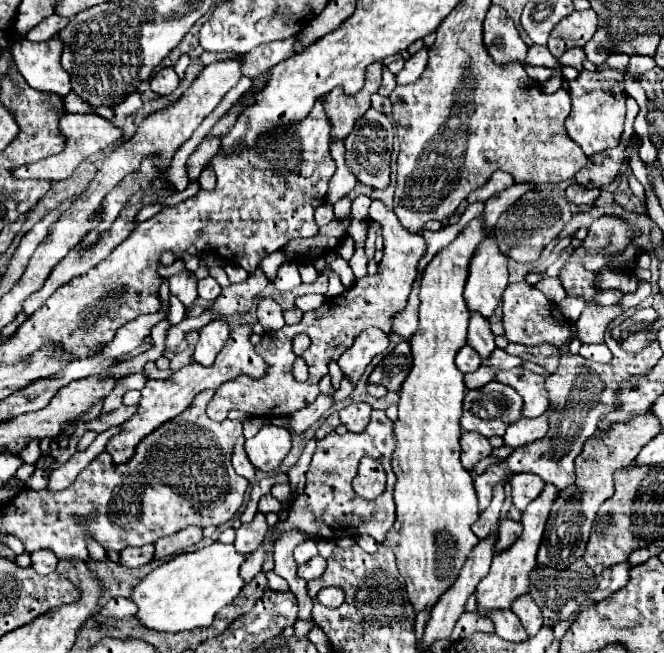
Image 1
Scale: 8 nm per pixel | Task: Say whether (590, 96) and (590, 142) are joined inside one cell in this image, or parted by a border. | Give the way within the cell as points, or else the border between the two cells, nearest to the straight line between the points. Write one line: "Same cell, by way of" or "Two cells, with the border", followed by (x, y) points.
Same cell, by way of (584, 119)

